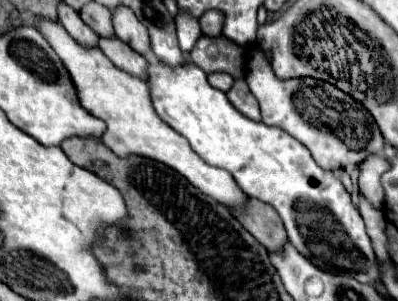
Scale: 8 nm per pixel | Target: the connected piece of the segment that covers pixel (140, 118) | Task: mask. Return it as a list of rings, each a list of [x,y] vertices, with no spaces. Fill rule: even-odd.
[[[44,19],[38,25],[38,31],[50,43],[50,47],[60,55],[60,61],[64,61],[64,67],[68,67],[68,73],[76,85],[76,95],[80,97],[80,105],[88,109],[88,113],[92,113],[94,117],[106,123],[102,143],[108,149],[112,149],[118,157],[140,155],[140,157],[148,157],[164,165],[170,165],[180,175],[184,175],[192,185],[196,185],[202,193],[224,203],[226,207],[244,205],[246,195],[240,191],[234,177],[228,171],[208,165],[196,151],[192,151],[190,143],[180,133],[168,127],[154,113],[154,107],[148,95],[148,83],[144,79],[118,69],[98,47],[80,45],[56,21]]]

